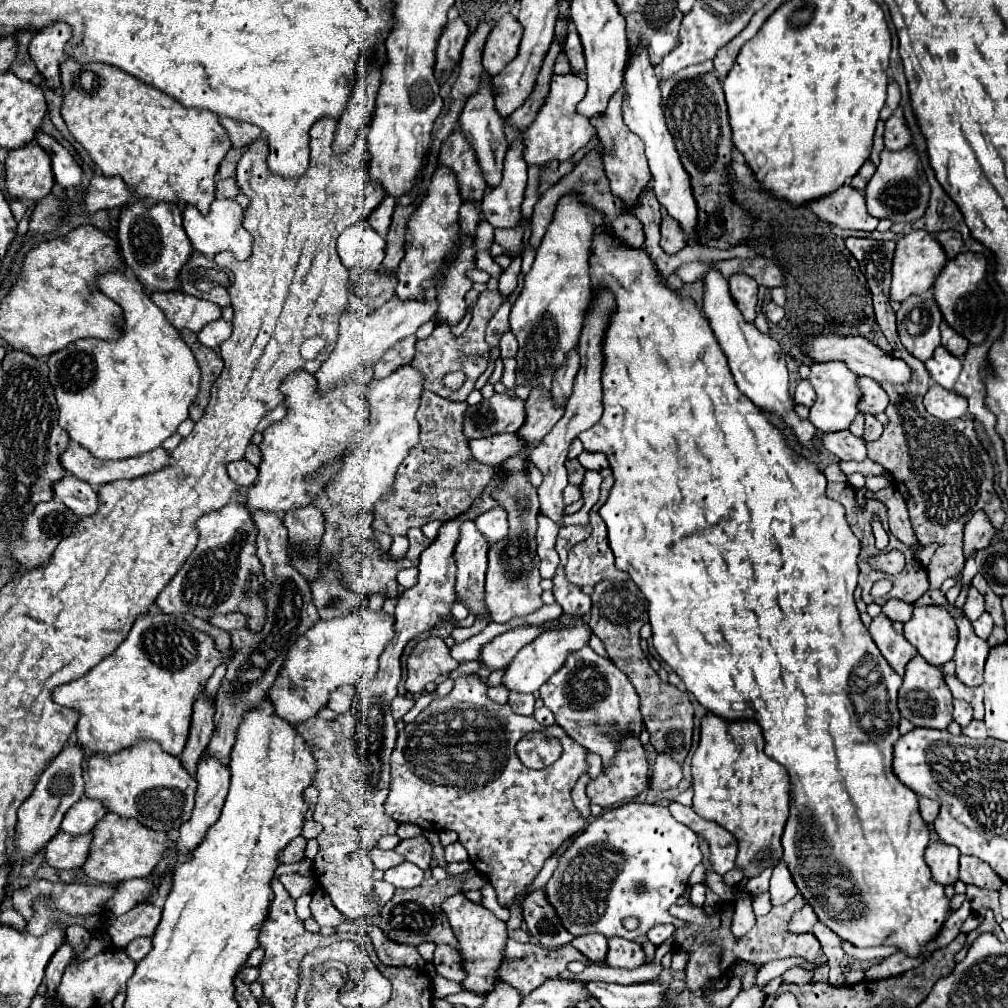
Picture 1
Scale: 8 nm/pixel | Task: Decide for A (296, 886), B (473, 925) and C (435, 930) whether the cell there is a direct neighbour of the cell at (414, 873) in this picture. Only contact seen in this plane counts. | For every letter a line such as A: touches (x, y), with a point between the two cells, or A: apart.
A: apart
B: apart
C: touches (410, 888)

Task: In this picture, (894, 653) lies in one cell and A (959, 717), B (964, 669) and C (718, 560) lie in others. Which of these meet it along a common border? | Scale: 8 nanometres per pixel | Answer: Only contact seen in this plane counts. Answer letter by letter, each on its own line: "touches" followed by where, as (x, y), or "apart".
A: apart
B: apart
C: touches (882, 654)

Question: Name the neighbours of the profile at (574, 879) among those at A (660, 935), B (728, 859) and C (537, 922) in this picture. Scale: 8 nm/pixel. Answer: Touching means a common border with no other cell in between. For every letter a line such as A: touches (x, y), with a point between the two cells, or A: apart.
A: touches (661, 923)
B: touches (680, 821)
C: touches (557, 914)

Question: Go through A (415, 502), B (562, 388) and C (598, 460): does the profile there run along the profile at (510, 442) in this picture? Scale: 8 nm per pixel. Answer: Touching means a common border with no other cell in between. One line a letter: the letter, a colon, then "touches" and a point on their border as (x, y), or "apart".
A: touches (476, 458)
B: apart
C: apart

